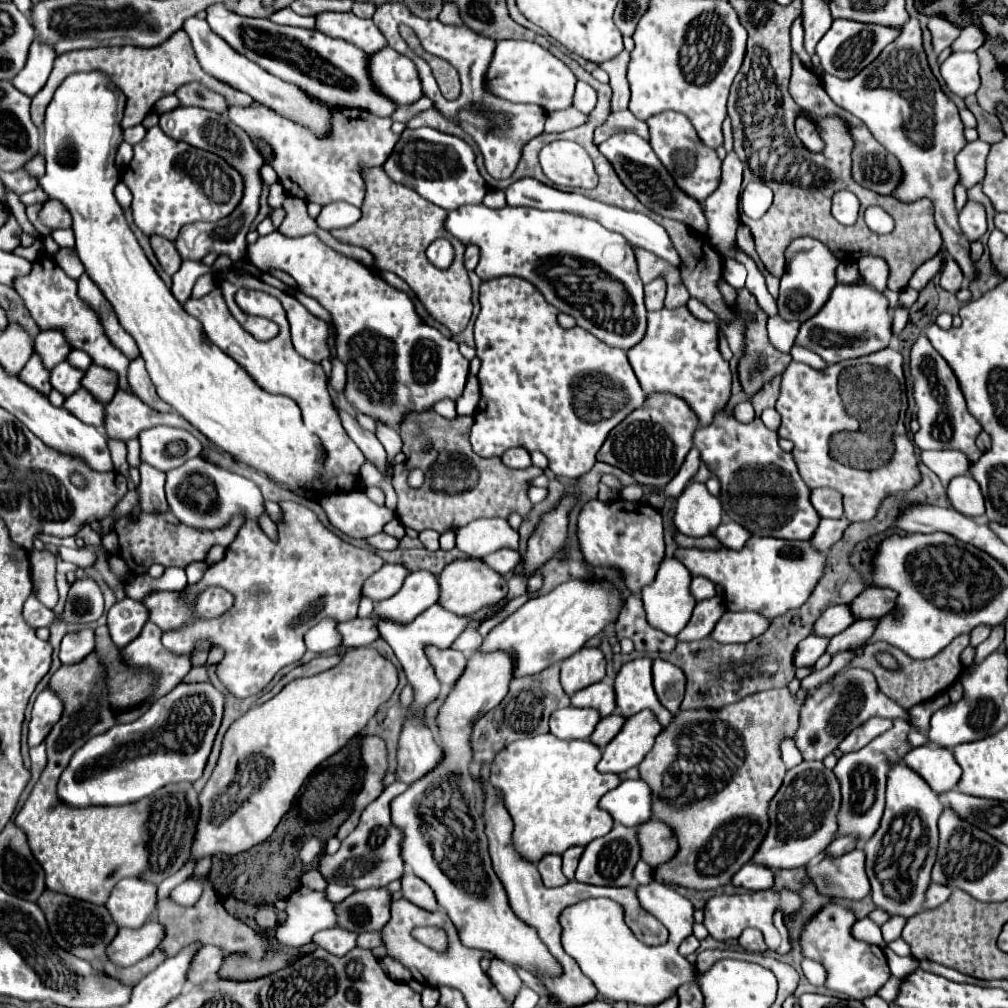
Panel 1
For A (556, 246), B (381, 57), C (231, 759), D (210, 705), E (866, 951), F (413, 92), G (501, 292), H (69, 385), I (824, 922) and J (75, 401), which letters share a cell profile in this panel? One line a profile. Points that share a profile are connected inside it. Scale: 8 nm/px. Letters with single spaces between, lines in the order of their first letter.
A
B F
C
D
E I
G
H
J

